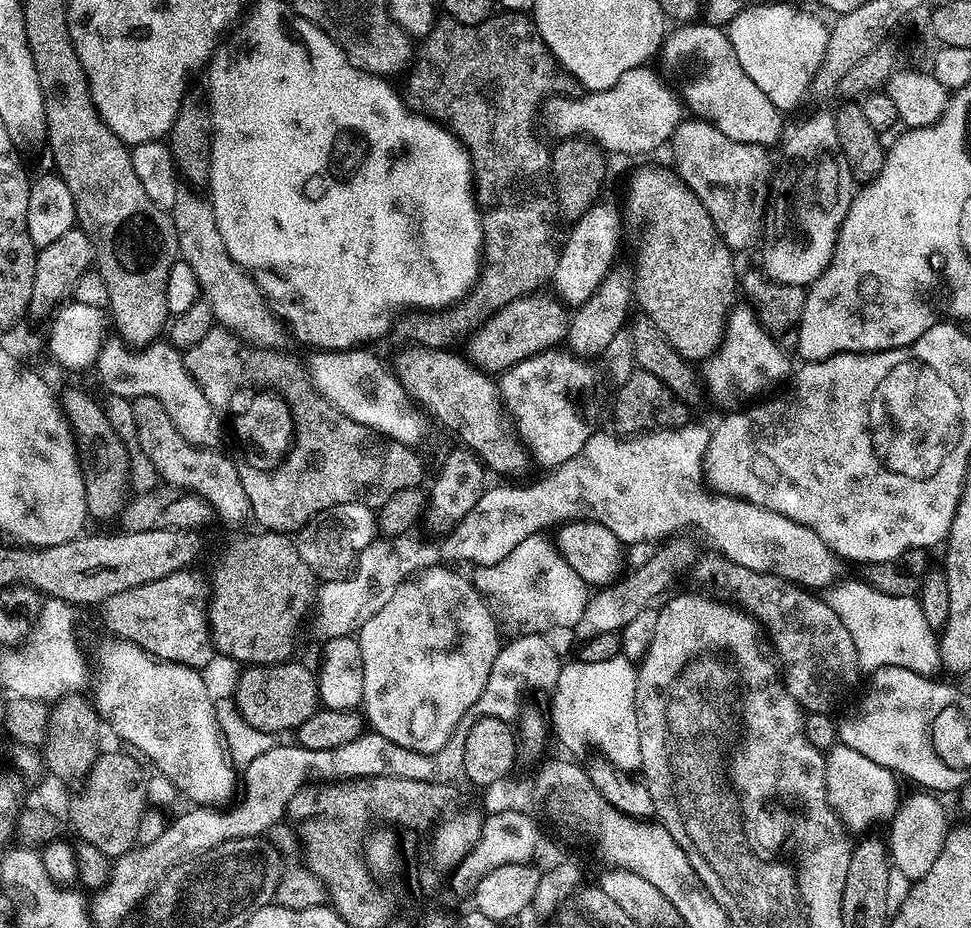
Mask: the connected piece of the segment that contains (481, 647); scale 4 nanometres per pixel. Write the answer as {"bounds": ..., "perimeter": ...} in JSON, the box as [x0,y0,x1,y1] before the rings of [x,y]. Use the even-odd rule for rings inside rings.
{"bounds":[358,567,502,754],"perimeter":[[[451,567],[423,568],[409,580],[403,580],[390,602],[362,625],[358,633],[362,650],[362,712],[371,731],[408,750],[429,754],[440,752],[442,746],[448,744],[450,734],[456,732],[458,722],[471,713],[478,694],[482,694],[490,678],[490,666],[494,666],[494,658],[498,658],[502,647],[496,620],[483,600],[485,597],[448,568]],[[467,616],[468,644],[452,644],[460,632],[460,620]]]}

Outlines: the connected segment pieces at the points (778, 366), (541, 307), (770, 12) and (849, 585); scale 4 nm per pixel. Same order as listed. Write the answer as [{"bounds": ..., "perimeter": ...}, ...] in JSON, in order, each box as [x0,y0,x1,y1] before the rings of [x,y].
[{"bounds":[702,303,794,410],"perimeter":[[[737,303],[729,312],[728,320],[724,323],[724,337],[720,339],[716,351],[702,364],[703,391],[705,388],[709,398],[723,410],[739,409],[779,389],[794,372],[794,364],[788,361],[789,353],[776,344],[774,338],[770,338],[756,316],[756,309],[744,304]]]},{"bounds":[467,294,569,374],"perimeter":[[[533,294],[523,296],[509,305],[502,306],[483,325],[471,333],[467,359],[481,372],[499,374],[513,368],[518,362],[557,347],[565,339],[569,317],[564,316],[565,307],[551,295]]]},{"bounds":[726,4,829,114],"perimeter":[[[756,4],[753,7],[743,7],[733,15],[726,26],[728,40],[742,65],[742,70],[749,74],[750,82],[754,82],[754,86],[758,86],[758,90],[762,90],[762,94],[766,94],[766,98],[770,98],[772,105],[782,114],[788,114],[788,111],[807,95],[813,74],[824,57],[828,30],[829,25],[823,24],[818,17],[798,8],[791,8],[788,4]]]},{"bounds":[831,580,941,674],"perimeter":[[[856,580],[837,583],[836,600],[831,601],[832,609],[842,618],[846,630],[850,630],[850,638],[854,638],[854,646],[858,650],[858,658],[865,669],[875,670],[886,666],[898,666],[906,670],[914,670],[921,674],[932,674],[935,668],[941,667],[938,636],[920,609],[919,599],[910,596],[887,596],[874,590],[867,584]]]}]

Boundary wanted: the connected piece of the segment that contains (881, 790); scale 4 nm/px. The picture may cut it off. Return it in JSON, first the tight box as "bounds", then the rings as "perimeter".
{"bounds":[825,743,898,833],"perimeter":[[[837,743],[825,755],[827,800],[851,833],[864,832],[876,822],[891,819],[898,808],[897,775],[890,769],[859,754],[852,747]]]}

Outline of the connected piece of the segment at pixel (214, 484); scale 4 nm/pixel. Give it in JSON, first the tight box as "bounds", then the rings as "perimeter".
{"bounds":[132,396,252,520],"perimeter":[[[138,396],[132,400],[132,406],[138,442],[165,485],[183,488],[186,492],[201,496],[217,517],[229,516],[232,520],[249,519],[252,496],[244,489],[244,480],[240,477],[234,461],[227,460],[220,450],[202,448],[182,438],[182,434],[174,430],[174,422],[170,422],[170,414],[162,410],[162,402],[149,396]]]}

